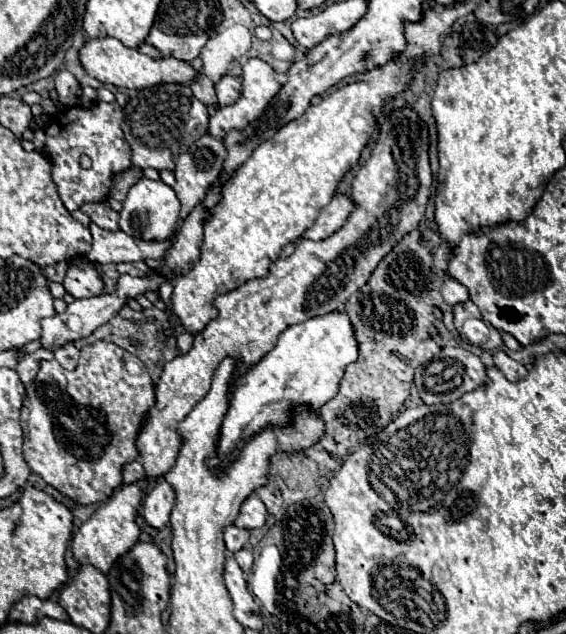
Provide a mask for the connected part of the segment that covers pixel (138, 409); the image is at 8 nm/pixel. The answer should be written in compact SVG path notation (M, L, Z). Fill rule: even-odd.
M97 341L81 349L81 359L73 371L63 369L55 359L43 361L41 371L25 389L21 427L23 427L23 455L33 473L41 475L63 497L93 505L103 503L121 485L121 467L137 457L135 437L143 419L143 413L155 403L155 387L145 371L143 361L125 349Z

